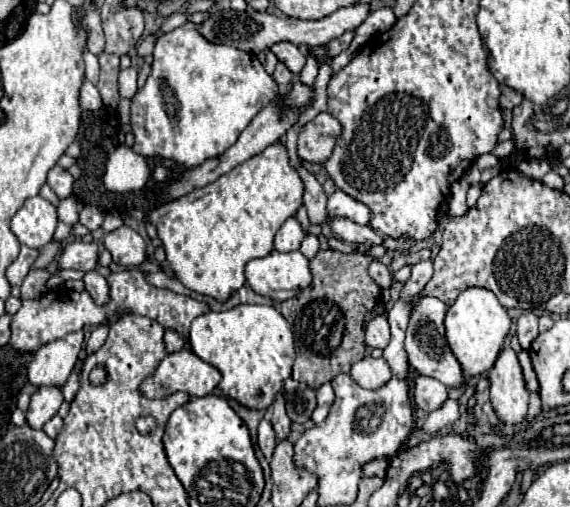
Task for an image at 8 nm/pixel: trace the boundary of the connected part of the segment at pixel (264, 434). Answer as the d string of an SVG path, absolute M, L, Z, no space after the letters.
M262 419L260 421L260 427L258 427L258 445L264 453L266 459L272 457L274 453L274 447L276 447L276 435L274 435L274 429L272 429L272 423L268 419Z

